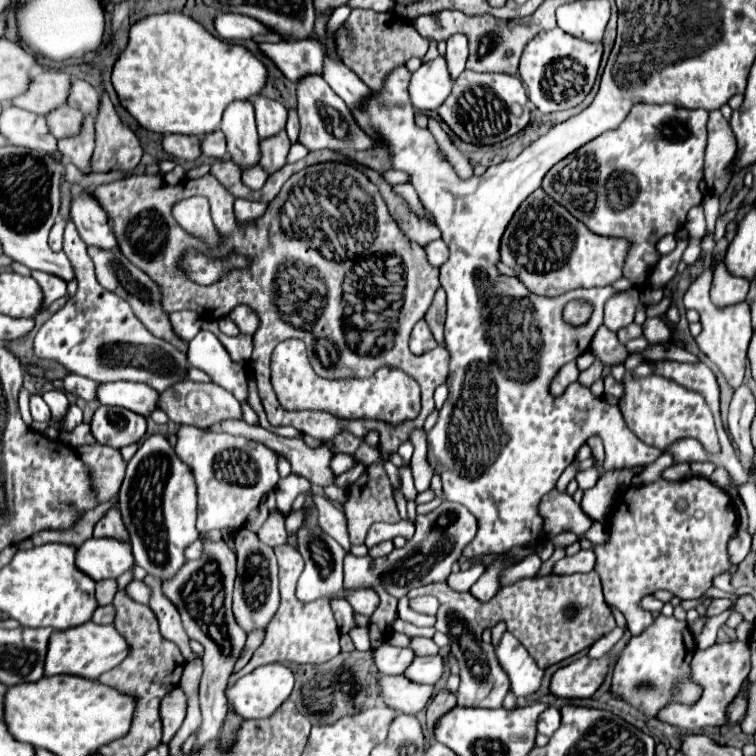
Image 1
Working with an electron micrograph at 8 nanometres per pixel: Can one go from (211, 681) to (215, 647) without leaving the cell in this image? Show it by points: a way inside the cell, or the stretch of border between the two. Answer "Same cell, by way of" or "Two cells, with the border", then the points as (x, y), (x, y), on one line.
Same cell, by way of (213, 664)

